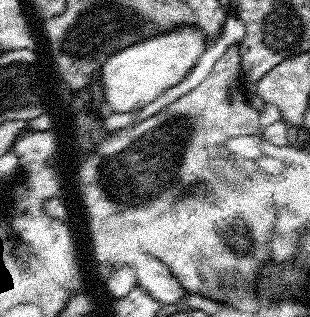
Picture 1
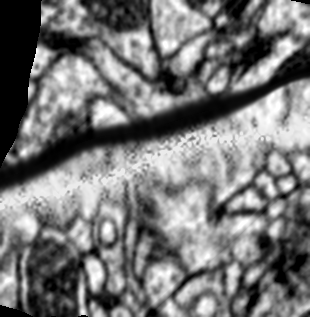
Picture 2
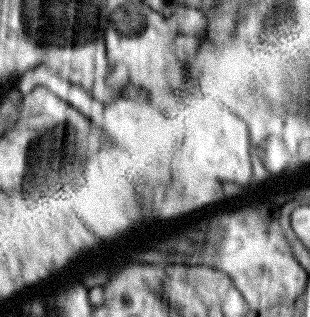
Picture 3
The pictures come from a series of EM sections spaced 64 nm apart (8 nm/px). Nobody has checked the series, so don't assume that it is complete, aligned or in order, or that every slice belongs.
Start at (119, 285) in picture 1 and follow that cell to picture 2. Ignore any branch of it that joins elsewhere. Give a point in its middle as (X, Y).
(277, 165)

